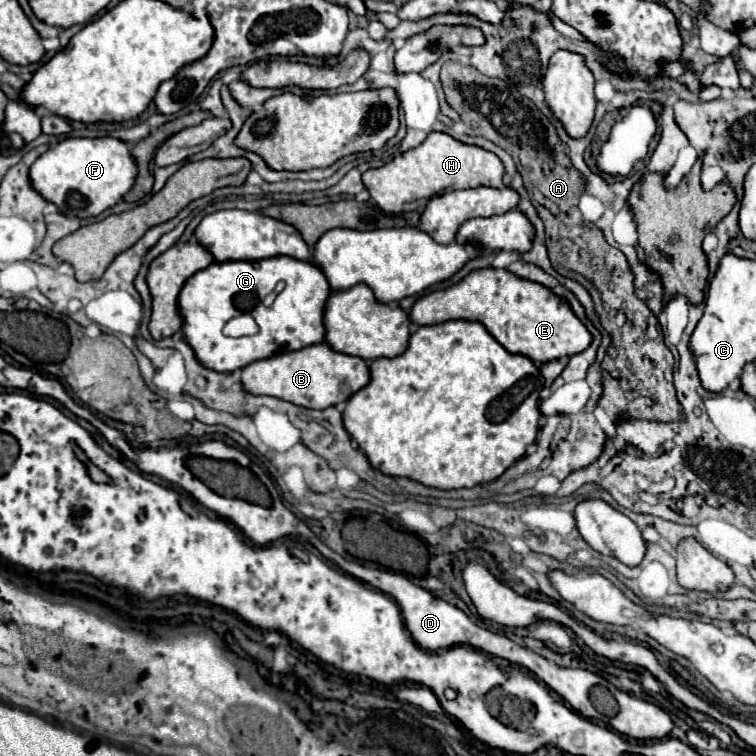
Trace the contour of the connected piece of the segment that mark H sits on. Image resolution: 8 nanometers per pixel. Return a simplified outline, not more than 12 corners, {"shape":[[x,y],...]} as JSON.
{"shape":[[448,133],[362,175],[386,213],[504,187],[504,163]]}

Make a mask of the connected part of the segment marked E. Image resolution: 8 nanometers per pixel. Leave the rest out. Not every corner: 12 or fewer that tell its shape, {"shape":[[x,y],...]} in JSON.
{"shape":[[508,269],[422,295],[410,319],[480,321],[536,365],[592,333],[566,299]]}

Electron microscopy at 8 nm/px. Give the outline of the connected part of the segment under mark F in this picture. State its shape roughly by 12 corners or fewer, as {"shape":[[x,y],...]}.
{"shape":[[68,137],[30,167],[70,217],[96,217],[134,187],[130,145]]}

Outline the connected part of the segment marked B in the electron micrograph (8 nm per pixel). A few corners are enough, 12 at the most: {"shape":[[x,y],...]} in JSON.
{"shape":[[328,343],[242,369],[244,389],[308,409],[370,383],[362,357]]}

